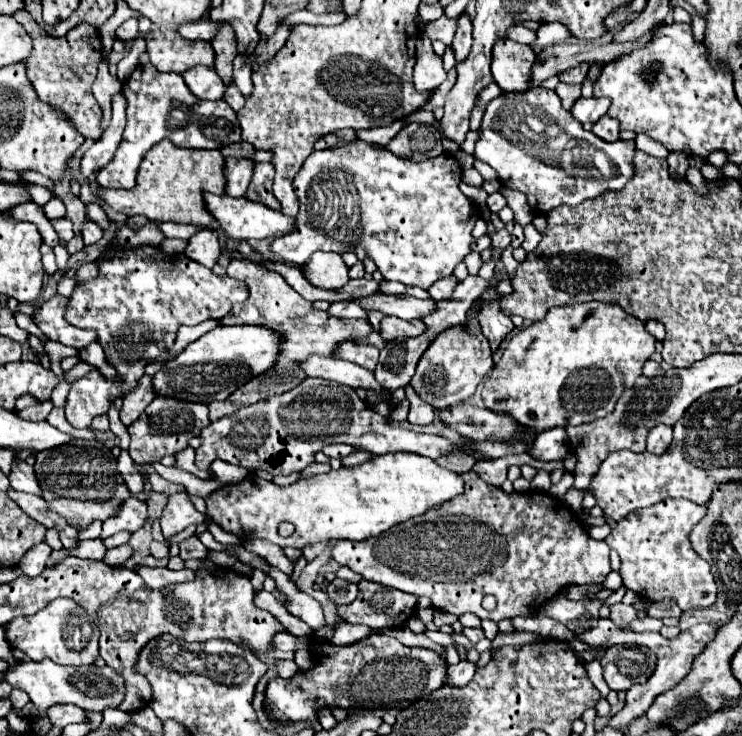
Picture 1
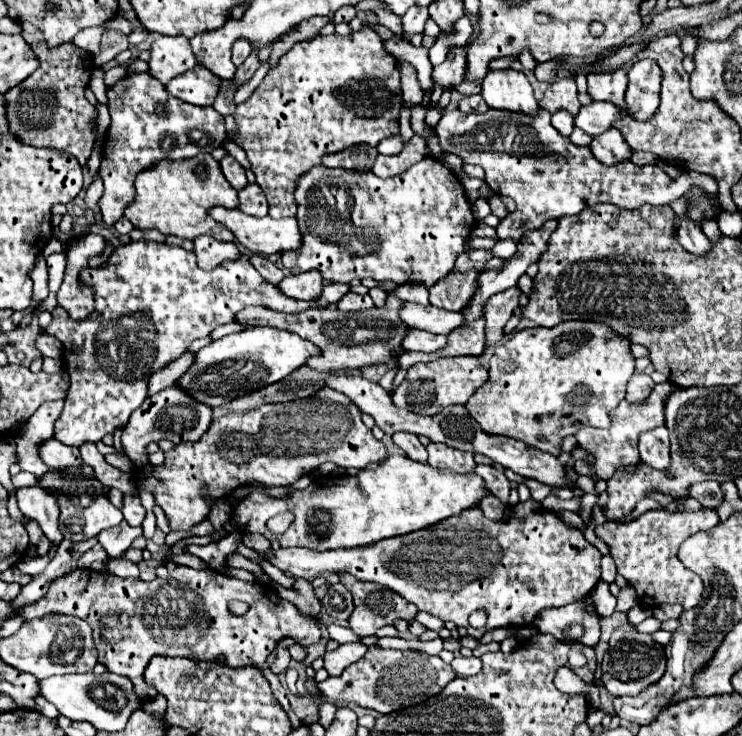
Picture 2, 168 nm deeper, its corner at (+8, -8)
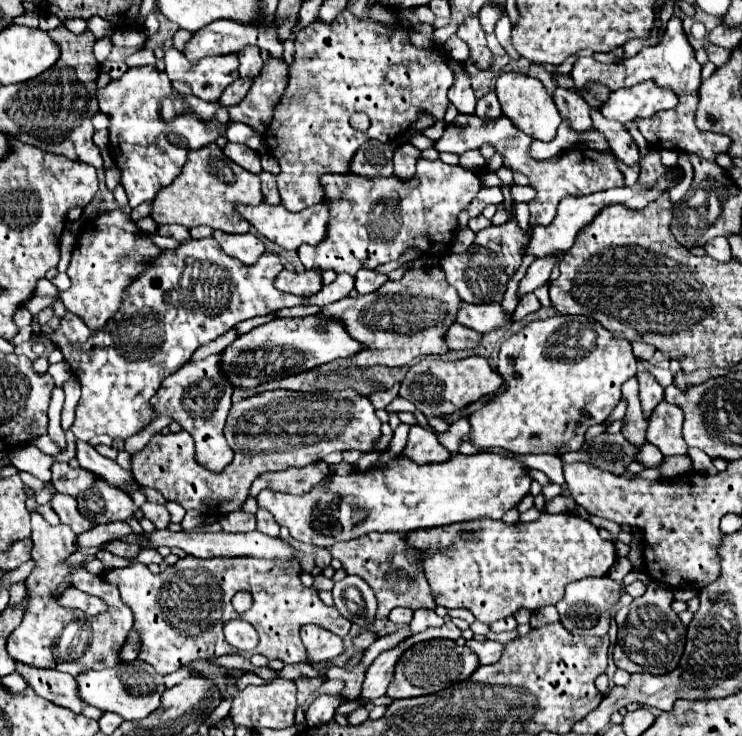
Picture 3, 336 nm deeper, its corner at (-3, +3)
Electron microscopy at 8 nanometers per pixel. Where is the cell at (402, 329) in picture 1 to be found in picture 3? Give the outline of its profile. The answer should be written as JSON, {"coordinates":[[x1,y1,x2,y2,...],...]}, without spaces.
{"coordinates":[[454,324,448,334,446,334,446,344,452,348,452,350,472,350,472,348,478,348,480,346,480,340,482,340,482,334,472,330,472,328,464,328,462,324]]}

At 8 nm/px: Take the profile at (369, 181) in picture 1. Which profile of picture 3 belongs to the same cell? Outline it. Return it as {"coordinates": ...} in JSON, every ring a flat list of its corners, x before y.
{"coordinates":[[418,160,416,176,412,180,390,178,362,178,356,174,340,174,340,176,322,176,324,188,324,204,330,208,330,224,328,224,328,240,316,246,302,244,298,248,300,262,306,270,318,270,320,274,326,270,334,270,336,274,348,272,356,274,360,268,378,268,386,262,396,260,406,248,420,248,430,256,442,256,454,238,456,218,460,210,464,210,482,188,482,178,478,172,466,170,462,166,450,166,442,160]]}

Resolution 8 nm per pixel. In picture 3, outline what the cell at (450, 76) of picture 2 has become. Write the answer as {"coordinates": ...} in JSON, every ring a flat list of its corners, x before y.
{"coordinates":[[450,60,450,68,454,70,456,80,454,80,454,86,448,90,448,100,456,106,456,110,460,114,472,114,474,106,476,106,476,98,470,88,468,72,456,60]]}

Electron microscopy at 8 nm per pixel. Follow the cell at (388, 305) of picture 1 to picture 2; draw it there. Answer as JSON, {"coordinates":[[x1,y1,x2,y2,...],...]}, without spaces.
{"coordinates":[[405,303,399,311,399,319,411,329,425,329,441,335,449,335,453,329,463,325,461,313,451,313,433,305,423,307,417,303]]}

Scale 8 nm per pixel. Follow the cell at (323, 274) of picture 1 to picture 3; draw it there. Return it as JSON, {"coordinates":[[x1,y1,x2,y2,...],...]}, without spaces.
{"coordinates":[[282,270,276,276,276,288,288,294,296,294,296,296,312,296,320,292,322,276,318,274,318,270,304,270,304,272]]}

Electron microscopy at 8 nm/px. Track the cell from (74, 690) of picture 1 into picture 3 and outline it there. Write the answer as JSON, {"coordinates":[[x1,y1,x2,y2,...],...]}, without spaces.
{"coordinates":[[116,666,108,670,90,670,82,676,76,676,78,680,78,694,88,704,102,708,106,712,116,712,124,720,142,720,148,714,152,714,160,706,162,692,166,690,162,676,150,666]]}

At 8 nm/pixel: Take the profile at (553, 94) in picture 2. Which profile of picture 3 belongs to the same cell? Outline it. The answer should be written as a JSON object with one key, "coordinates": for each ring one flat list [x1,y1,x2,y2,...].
{"coordinates":[[556,88,554,92,554,102,558,106,558,112,564,120,568,120,568,126,574,132,586,132,592,128,592,118,590,118,590,106,582,96,568,88]]}

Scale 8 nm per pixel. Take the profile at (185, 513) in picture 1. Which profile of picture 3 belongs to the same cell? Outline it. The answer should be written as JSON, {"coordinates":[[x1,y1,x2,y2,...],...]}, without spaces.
{"coordinates":[[350,388,322,394,272,390,232,404,224,434,234,450,234,460,222,474,212,474,194,460,192,436,184,430,178,434,156,432,150,442,132,456,132,474,138,484,160,490,184,510,198,510,204,516,226,516,242,508,250,496,248,490,252,482,260,474,302,468,322,460,334,450,372,452,380,436,380,426,372,402]]}

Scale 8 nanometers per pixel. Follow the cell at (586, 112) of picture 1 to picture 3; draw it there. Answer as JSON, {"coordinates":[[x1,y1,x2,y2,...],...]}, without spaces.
{"coordinates":[[642,82,610,94,602,106,602,114,620,124,636,118,650,118,656,112,670,110,678,104,678,96,670,88,658,88,654,82]]}

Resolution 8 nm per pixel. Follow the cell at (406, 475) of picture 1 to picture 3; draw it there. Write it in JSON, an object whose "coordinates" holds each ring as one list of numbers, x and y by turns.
{"coordinates":[[496,452,472,456,452,454,444,464,426,466,398,456,386,468,352,472,348,476,330,474,302,496,262,490,258,494,258,506,272,512,280,526,290,522,288,530,294,540,330,548,336,542,370,532,408,532,482,518,500,520,504,512,516,508,528,496,532,482,528,470,516,456]]}

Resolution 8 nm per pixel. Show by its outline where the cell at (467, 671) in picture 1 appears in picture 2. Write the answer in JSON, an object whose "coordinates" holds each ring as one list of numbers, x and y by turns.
{"coordinates":[[455,657,451,661,451,667,457,677,471,677,481,671,481,661,477,657]]}

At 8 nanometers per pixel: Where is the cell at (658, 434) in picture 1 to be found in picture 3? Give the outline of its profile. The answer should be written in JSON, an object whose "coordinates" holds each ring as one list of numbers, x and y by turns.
{"coordinates":[[664,400,656,406,656,410,650,416,646,440,654,444,664,456,686,454,688,446,682,438,682,422,684,412,676,404,668,404]]}

